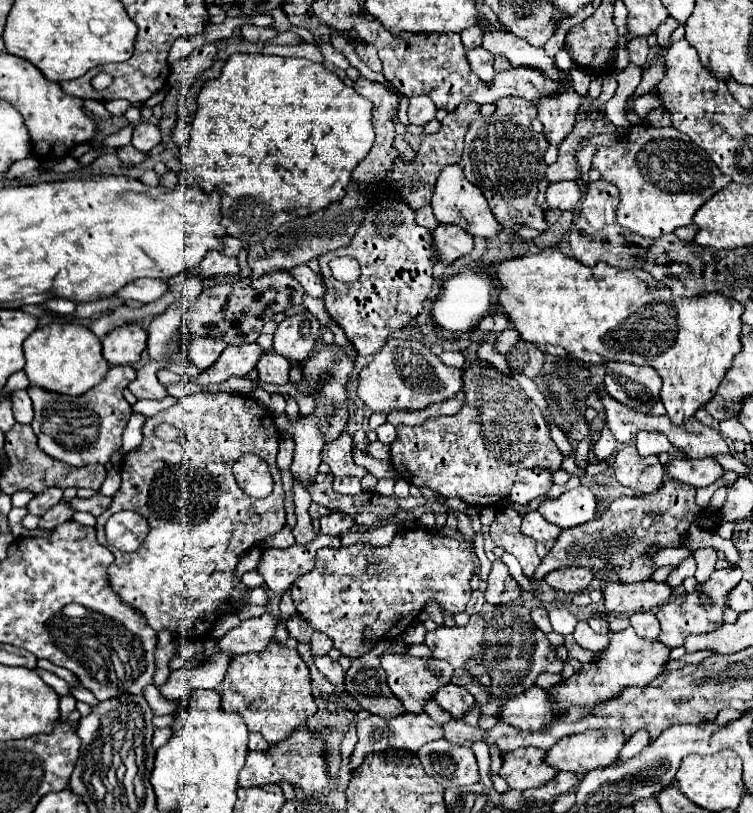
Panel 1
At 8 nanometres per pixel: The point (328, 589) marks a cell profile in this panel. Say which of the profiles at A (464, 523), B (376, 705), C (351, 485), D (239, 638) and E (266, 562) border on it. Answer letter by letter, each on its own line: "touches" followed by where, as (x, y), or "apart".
A: touches (467, 536)
B: touches (388, 638)
C: apart
D: apart
E: touches (314, 562)

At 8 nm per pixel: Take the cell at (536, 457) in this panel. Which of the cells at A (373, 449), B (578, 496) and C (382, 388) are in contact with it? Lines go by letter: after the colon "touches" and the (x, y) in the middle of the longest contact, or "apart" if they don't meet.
A: touches (389, 452)
B: apart
C: touches (462, 380)

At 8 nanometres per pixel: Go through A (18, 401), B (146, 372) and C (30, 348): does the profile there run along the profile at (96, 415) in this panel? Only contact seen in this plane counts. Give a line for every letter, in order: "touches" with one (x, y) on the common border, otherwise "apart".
A: touches (31, 404)
B: touches (133, 379)
C: touches (71, 395)

